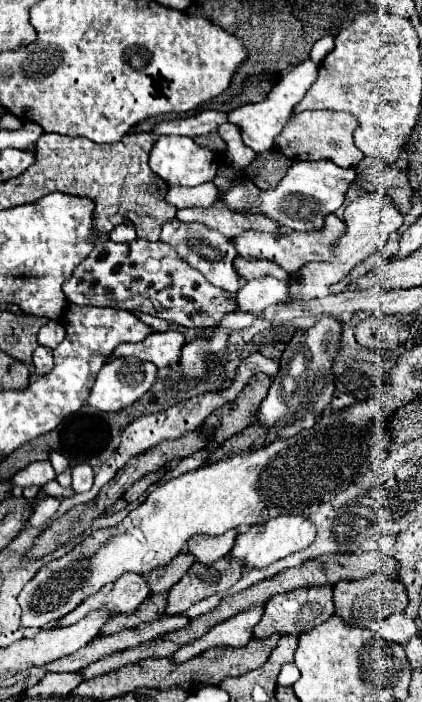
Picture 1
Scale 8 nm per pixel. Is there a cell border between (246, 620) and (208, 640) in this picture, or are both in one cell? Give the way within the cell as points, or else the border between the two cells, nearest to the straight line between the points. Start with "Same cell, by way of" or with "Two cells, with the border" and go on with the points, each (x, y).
Same cell, by way of (227, 628)

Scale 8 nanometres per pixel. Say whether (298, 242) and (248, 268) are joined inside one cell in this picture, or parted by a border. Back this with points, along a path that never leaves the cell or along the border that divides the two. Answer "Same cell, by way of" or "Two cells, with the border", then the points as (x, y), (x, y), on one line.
Two cells, with the border (238, 255), (242, 255), (243, 257), (253, 259), (268, 259), (269, 261), (275, 262), (277, 263), (277, 265), (284, 267), (290, 273), (291, 277)

